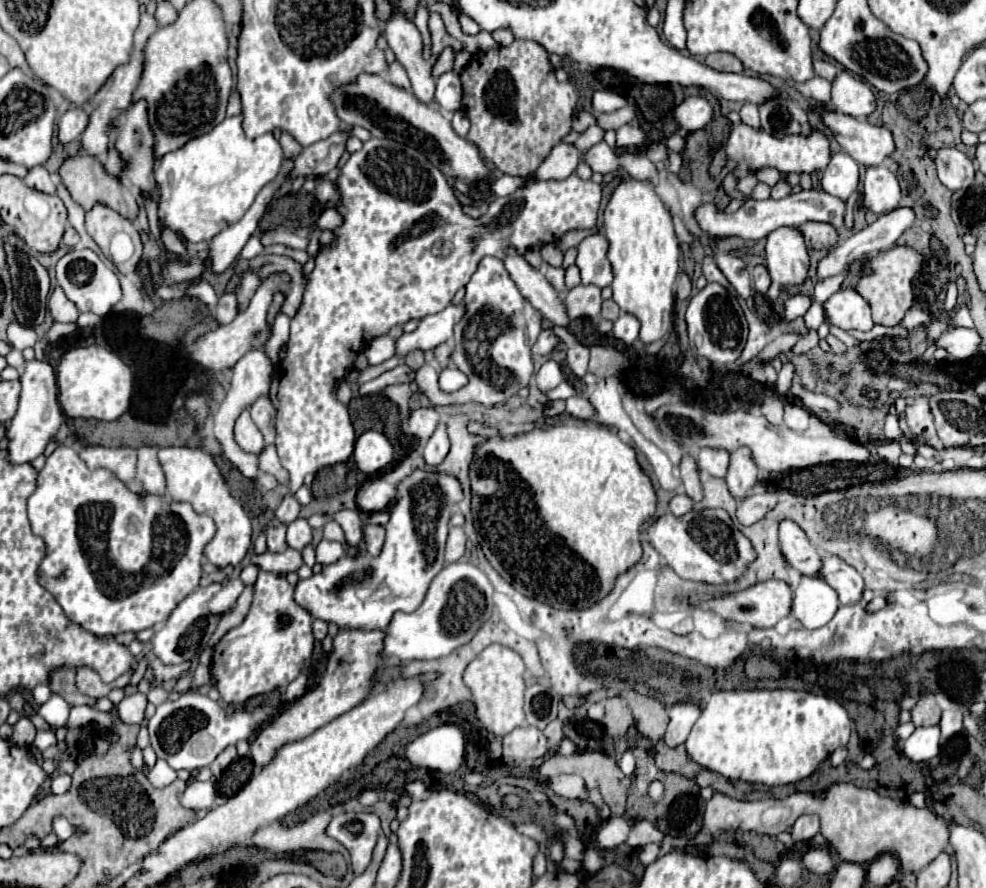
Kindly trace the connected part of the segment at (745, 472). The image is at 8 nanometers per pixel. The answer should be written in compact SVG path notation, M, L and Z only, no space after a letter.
M738 447L730 455L730 465L726 473L726 483L730 493L740 501L758 481L758 465L752 459L748 447Z

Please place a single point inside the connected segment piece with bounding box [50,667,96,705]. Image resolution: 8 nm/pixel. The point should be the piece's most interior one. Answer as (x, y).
(61, 682)

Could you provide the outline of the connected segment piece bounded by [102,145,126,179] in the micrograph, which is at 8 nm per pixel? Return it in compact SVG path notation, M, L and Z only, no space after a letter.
M110 145L110 149L108 149L106 159L102 161L102 165L104 165L104 171L106 171L110 177L114 177L114 179L120 179L120 177L122 177L122 171L124 171L124 167L126 167L124 159L120 157L120 153L118 153L112 145Z

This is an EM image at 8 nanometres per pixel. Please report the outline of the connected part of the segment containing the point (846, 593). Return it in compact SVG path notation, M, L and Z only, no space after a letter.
M824 555L822 557L822 565L820 565L816 577L826 581L828 585L832 585L838 591L842 605L858 603L862 597L864 581L862 581L860 573L836 555Z

